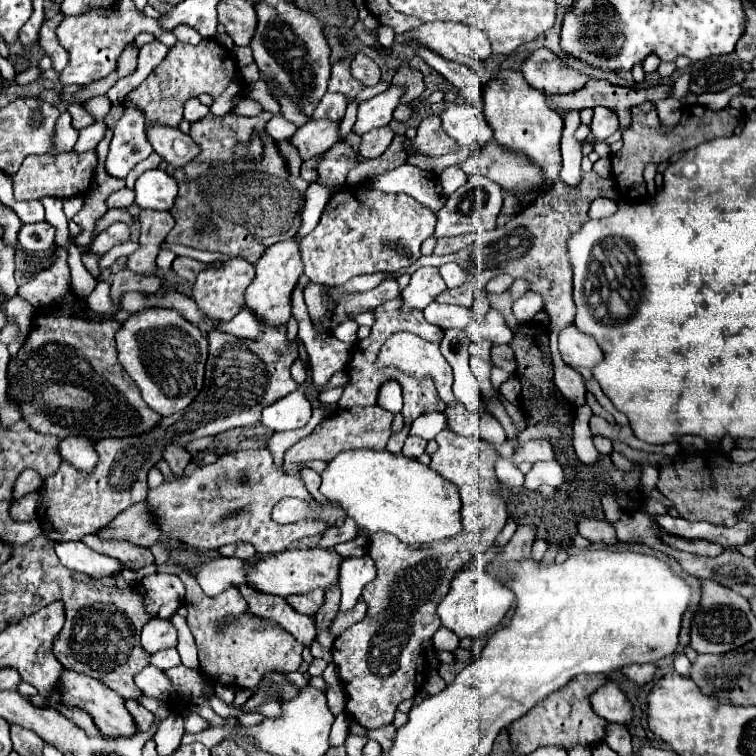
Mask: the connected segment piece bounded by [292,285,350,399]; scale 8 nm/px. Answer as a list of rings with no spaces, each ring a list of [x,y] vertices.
[[[298,285],[292,292],[292,313],[294,313],[294,317],[296,317],[298,325],[300,325],[298,335],[300,335],[300,339],[304,341],[304,345],[308,347],[312,385],[314,387],[314,395],[316,395],[316,399],[318,399],[318,395],[322,393],[322,387],[328,385],[330,377],[332,377],[336,371],[346,369],[346,365],[348,365],[348,355],[350,355],[350,345],[338,341],[332,333],[314,333],[314,331],[312,331],[312,323],[310,323],[310,317],[308,317],[308,309],[306,309],[303,293]]]

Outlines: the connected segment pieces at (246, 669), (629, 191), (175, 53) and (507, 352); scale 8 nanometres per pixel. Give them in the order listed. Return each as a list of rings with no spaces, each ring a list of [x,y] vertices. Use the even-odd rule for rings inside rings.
[[[180,571],[178,577],[186,587],[186,601],[184,601],[188,609],[186,619],[196,639],[196,645],[200,645],[200,670],[205,675],[209,677],[222,675],[222,681],[238,681],[238,687],[252,689],[260,683],[266,671],[280,671],[280,673],[298,671],[302,663],[304,645],[296,643],[294,635],[284,631],[284,627],[280,627],[278,623],[252,615],[246,599],[240,595],[236,585],[226,587],[216,597],[208,597],[192,573]],[[228,615],[234,615],[236,621],[230,623],[224,631],[218,631],[216,629],[218,619]]]
[[[646,101],[642,105],[632,107],[632,125],[622,133],[624,147],[618,153],[612,155],[612,171],[614,171],[614,181],[616,181],[616,187],[618,187],[620,195],[624,193],[624,197],[632,199],[632,201],[644,199],[646,197],[646,183],[644,183],[642,171],[644,171],[646,165],[666,163],[672,155],[694,149],[696,145],[700,145],[704,141],[710,141],[714,137],[732,135],[740,121],[742,121],[742,113],[738,109],[732,109],[732,107],[726,107],[726,109],[714,113],[706,107],[690,105],[688,109],[684,109],[680,123],[672,131],[662,133],[662,123],[656,117],[656,111],[654,111],[652,103]],[[622,155],[624,155],[624,175],[622,175]]]
[[[202,39],[198,45],[186,45],[178,41],[174,47],[170,47],[164,61],[134,91],[130,91],[124,101],[132,103],[138,111],[144,113],[146,127],[178,127],[184,119],[184,105],[188,99],[194,99],[202,93],[208,93],[212,95],[212,99],[218,99],[232,81],[238,81],[242,85],[234,55],[220,41]]]
[[[494,345],[492,347],[492,363],[508,373],[516,371],[516,359],[514,359],[514,351],[508,345]]]

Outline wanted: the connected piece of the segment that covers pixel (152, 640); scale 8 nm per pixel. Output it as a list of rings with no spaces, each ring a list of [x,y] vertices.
[[[152,619],[142,629],[142,643],[148,653],[176,647],[178,645],[178,631],[166,619]]]

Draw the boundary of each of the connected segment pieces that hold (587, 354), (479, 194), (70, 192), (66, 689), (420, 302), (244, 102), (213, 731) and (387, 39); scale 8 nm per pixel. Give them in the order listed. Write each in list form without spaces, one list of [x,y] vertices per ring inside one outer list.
[[[574,325],[560,331],[558,349],[560,349],[564,363],[570,365],[572,369],[578,369],[578,367],[592,369],[604,359],[604,353],[596,345],[596,341],[592,337],[576,331]]]
[[[472,175],[468,179],[468,183],[460,189],[456,189],[450,197],[446,197],[444,207],[436,213],[436,231],[434,237],[442,239],[442,237],[458,237],[458,235],[466,235],[466,233],[484,233],[492,227],[496,227],[496,219],[498,213],[502,209],[502,187],[492,183],[488,177],[484,175]]]
[[[66,151],[66,153],[44,153],[44,155],[28,155],[20,167],[20,171],[12,177],[14,181],[14,199],[42,199],[42,197],[58,197],[68,199],[76,195],[84,195],[92,185],[92,173],[98,165],[96,151]]]
[[[66,669],[62,675],[62,681],[60,681],[60,691],[52,697],[52,701],[62,701],[64,705],[72,705],[72,707],[80,707],[80,709],[88,711],[104,737],[118,739],[118,737],[132,737],[132,735],[140,733],[136,727],[136,721],[124,707],[124,699],[88,675],[80,675],[80,673]]]
[[[420,267],[408,287],[402,291],[402,309],[404,313],[408,311],[424,311],[432,301],[434,297],[444,291],[444,279],[438,271],[438,267]]]
[[[242,97],[240,103],[238,103],[238,107],[234,109],[236,115],[258,115],[258,113],[262,113],[262,111],[264,111],[262,105],[260,105],[258,101],[250,99],[250,97]]]
[[[210,727],[208,731],[200,731],[200,733],[186,733],[182,737],[182,745],[188,743],[204,743],[206,747],[214,747],[216,743],[220,743],[228,733],[222,727]]]
[[[378,25],[378,41],[384,45],[384,47],[392,47],[392,43],[394,43],[394,31],[392,31],[392,27],[386,27],[386,25]]]

